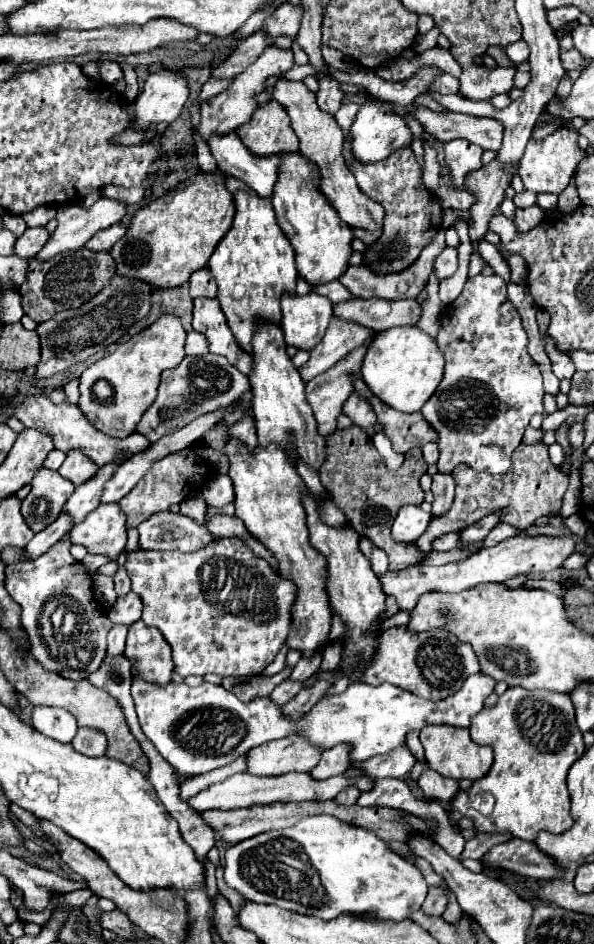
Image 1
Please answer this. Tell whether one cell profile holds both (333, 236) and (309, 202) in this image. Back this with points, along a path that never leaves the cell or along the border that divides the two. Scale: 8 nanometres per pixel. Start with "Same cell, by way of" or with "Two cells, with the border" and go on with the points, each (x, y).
Same cell, by way of (326, 239), (309, 239)

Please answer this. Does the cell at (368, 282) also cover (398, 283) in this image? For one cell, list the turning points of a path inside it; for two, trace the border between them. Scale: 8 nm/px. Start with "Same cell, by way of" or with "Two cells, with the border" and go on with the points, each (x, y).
Same cell, by way of (383, 287)

